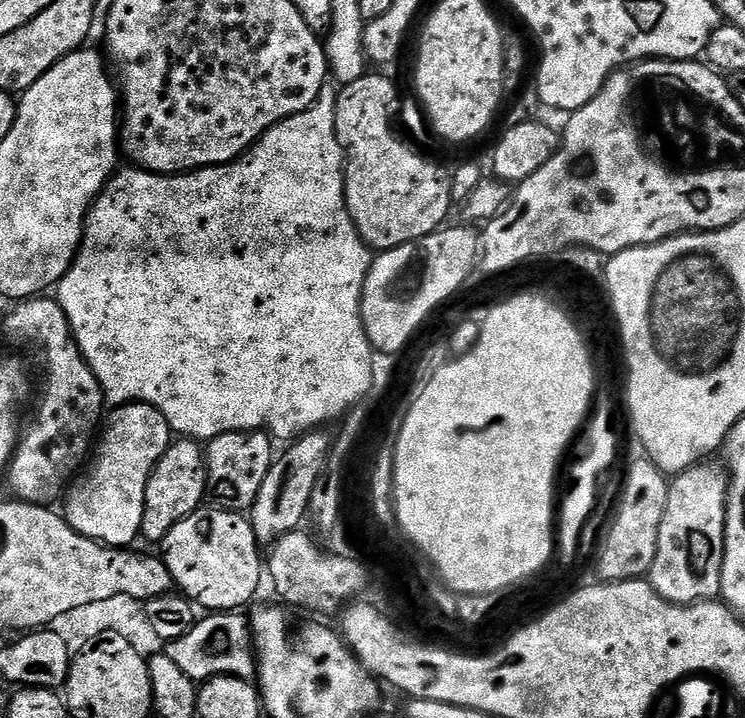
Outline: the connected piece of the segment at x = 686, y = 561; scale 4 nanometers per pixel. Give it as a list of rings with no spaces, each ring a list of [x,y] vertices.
[[[701,462],[679,473],[669,483],[666,514],[662,514],[662,526],[658,530],[658,550],[650,583],[663,600],[672,604],[699,604],[721,595],[729,482],[725,469],[721,468],[711,468],[708,462]]]

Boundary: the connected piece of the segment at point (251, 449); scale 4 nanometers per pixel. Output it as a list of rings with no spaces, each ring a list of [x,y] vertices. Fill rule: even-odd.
[[[263,430],[227,432],[207,441],[204,448],[204,461],[208,471],[207,499],[215,507],[227,512],[247,513],[254,506],[262,482],[273,464],[272,444],[274,445],[273,437]]]

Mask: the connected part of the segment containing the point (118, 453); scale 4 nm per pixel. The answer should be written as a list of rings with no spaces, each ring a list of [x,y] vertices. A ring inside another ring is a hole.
[[[124,404],[120,408],[112,408],[95,441],[94,451],[87,465],[88,473],[86,468],[79,477],[81,480],[77,479],[67,489],[68,505],[62,508],[62,512],[69,526],[78,534],[109,548],[135,545],[132,543],[138,540],[142,526],[146,482],[173,440],[171,426],[154,406]]]

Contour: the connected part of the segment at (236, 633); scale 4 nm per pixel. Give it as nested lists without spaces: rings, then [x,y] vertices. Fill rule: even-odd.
[[[232,610],[205,616],[208,616],[205,620],[197,619],[184,636],[167,641],[166,654],[170,662],[175,662],[197,682],[211,680],[214,676],[236,676],[239,680],[251,681],[256,676],[256,653],[249,621]]]

